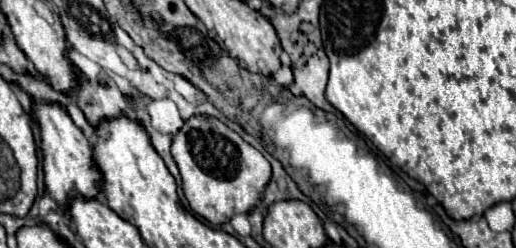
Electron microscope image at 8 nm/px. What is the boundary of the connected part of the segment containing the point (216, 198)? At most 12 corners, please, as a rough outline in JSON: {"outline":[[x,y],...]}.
{"outline":[[211,115],[173,137],[189,207],[249,213],[269,161]]}

